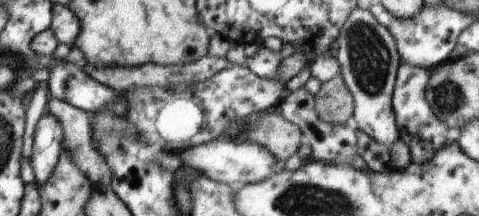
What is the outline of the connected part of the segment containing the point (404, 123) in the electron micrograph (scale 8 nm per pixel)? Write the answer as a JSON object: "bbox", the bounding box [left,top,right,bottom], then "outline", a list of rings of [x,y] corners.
{"bbox":[392,61,460,164],"outline":[[[401,61],[392,95],[396,124],[400,131],[399,138],[408,145],[411,161],[416,164],[430,162],[439,150],[442,150],[448,143],[457,140],[460,132],[459,129],[451,129],[441,122],[427,103],[425,90],[428,74],[429,70],[425,68]]]}

